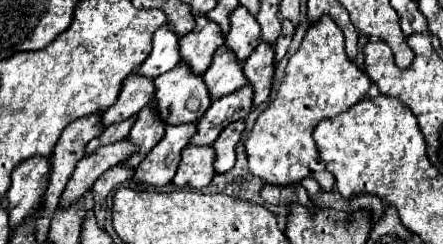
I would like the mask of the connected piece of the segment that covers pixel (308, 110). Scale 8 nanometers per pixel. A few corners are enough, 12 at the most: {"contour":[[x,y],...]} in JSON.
{"contour":[[321,17],[245,143],[249,171],[299,183],[313,129],[369,91]]}

